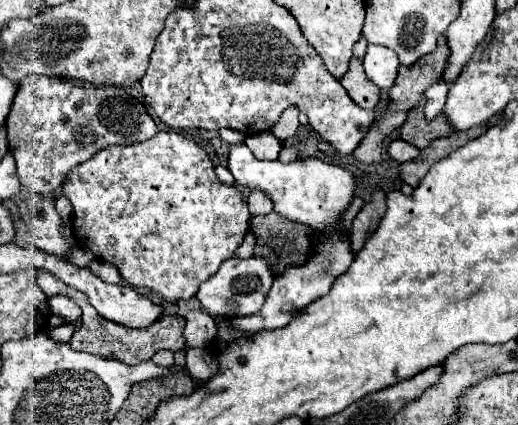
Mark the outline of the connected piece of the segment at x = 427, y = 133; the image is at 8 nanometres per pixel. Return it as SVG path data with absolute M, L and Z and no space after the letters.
M416 105L414 109L408 111L408 117L400 129L400 137L408 143L412 143L418 149L424 149L426 145L430 145L434 139L438 137L448 137L454 133L452 123L446 119L444 113L440 113L438 117L434 117L432 121L428 121L424 117L424 109L422 105Z

